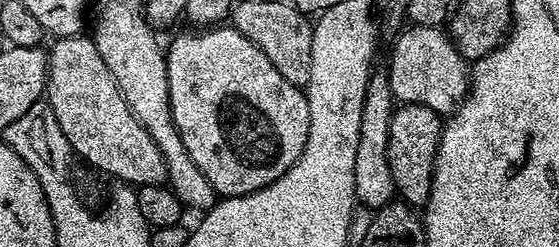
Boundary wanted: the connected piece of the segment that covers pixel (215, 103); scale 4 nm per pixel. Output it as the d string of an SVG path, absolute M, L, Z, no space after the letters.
M220 24L215 28L204 28L199 32L192 32L196 34L180 34L172 42L172 47L167 47L166 57L168 60L168 87L170 88L170 108L172 109L172 115L174 116L174 124L178 128L178 132L182 136L182 144L186 144L186 152L190 156L190 160L194 160L194 164L198 164L198 168L202 172L202 176L206 176L206 180L210 180L210 184L215 188L217 195L225 198L240 198L244 194L249 194L255 190L261 190L266 188L272 182L278 181L278 179L284 175L284 173L292 167L298 160L298 156L303 152L304 145L308 139L308 129L310 128L310 108L308 107L308 95L301 87L297 86L296 83L286 80L286 76L282 76L282 72L278 72L278 68L274 68L274 64L270 64L270 60L264 55L261 50L258 49L253 42L246 40L246 36L242 36L242 32L238 32L236 27L231 24Z

